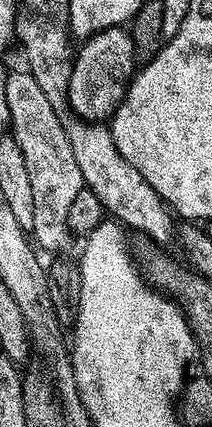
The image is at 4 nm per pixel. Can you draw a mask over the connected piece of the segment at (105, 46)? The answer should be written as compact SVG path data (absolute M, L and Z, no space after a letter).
M127 27L107 28L101 32L95 32L87 37L79 45L72 62L72 73L68 83L68 106L73 117L85 122L104 122L116 113L116 108L124 101L124 95L128 93L128 86L132 83L132 77L138 68L138 61L134 54L134 42L132 33Z

